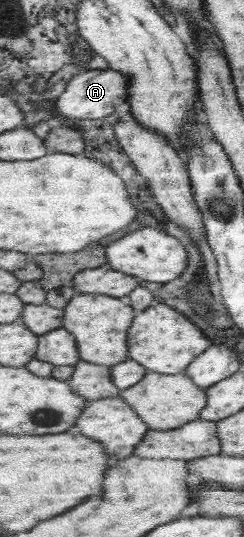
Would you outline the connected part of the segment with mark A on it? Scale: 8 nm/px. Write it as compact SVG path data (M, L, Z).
M105 64L77 75L58 100L54 122L64 123L67 118L89 120L111 116L119 106L128 102L130 80L125 73L115 71Z

